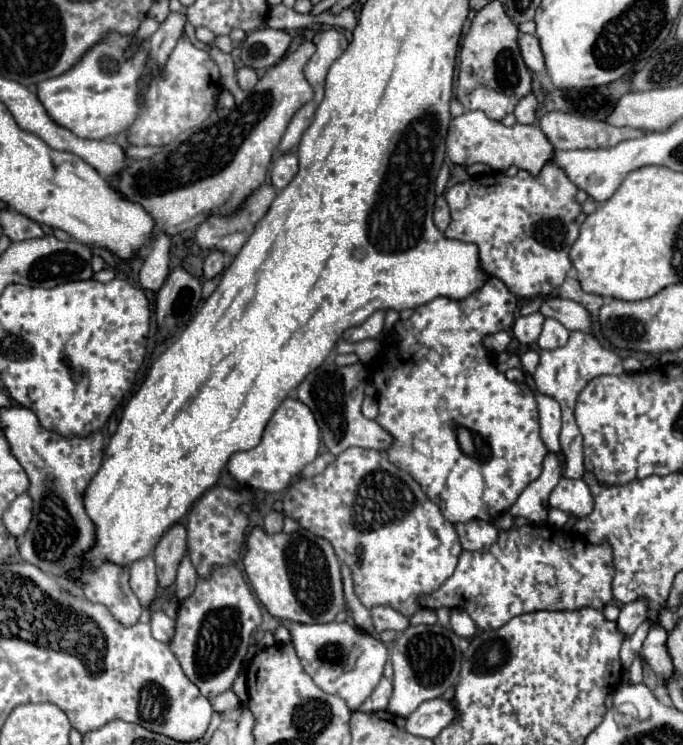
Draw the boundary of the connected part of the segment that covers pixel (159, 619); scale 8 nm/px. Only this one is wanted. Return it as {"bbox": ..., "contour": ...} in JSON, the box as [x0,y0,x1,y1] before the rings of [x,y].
{"bbox":[150,611,174,643],"contour":[[[154,611],[150,617],[150,627],[152,627],[152,635],[158,641],[170,643],[174,635],[174,619],[170,619],[164,611]]]}

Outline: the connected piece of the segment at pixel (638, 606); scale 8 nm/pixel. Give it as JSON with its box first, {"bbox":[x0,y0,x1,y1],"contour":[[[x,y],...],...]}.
{"bbox":[616,599,648,637],"contour":[[[638,599],[634,603],[626,603],[620,609],[620,615],[616,619],[618,631],[628,637],[632,635],[644,621],[646,621],[646,613],[648,613],[648,601],[646,599]]]}

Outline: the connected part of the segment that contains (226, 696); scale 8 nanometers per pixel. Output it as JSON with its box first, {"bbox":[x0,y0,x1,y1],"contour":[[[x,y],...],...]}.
{"bbox":[212,691,240,713],"contour":[[[224,691],[222,695],[218,695],[214,701],[212,701],[212,707],[214,711],[218,713],[224,713],[224,711],[230,711],[230,709],[236,709],[240,705],[240,699],[234,691]]]}

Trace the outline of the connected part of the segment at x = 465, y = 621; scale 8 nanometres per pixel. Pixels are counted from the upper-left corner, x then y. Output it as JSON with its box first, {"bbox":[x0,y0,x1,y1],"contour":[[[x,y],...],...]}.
{"bbox":[450,609,476,637],"contour":[[[452,609],[450,627],[460,637],[472,637],[476,633],[476,623],[470,619],[470,615],[464,609]]]}

